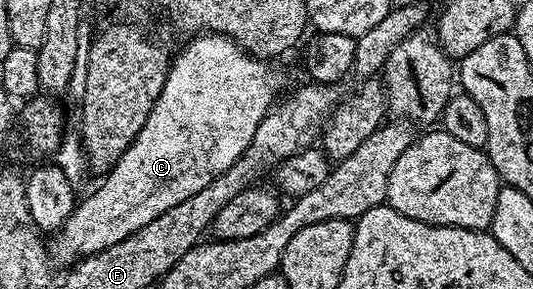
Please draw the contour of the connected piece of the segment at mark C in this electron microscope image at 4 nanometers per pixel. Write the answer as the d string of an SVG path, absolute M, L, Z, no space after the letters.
M220 33L197 35L190 41L193 42L182 51L181 58L170 64L163 91L131 147L127 147L125 154L104 174L102 181L105 182L94 193L82 196L63 227L48 238L47 252L54 262L72 267L85 257L115 247L115 243L127 239L139 231L139 227L147 227L147 223L163 215L163 211L171 211L171 207L183 203L183 199L191 199L195 191L203 191L203 187L223 175L223 171L247 151L255 127L259 127L274 108L278 100L277 73L268 60L253 57Z

